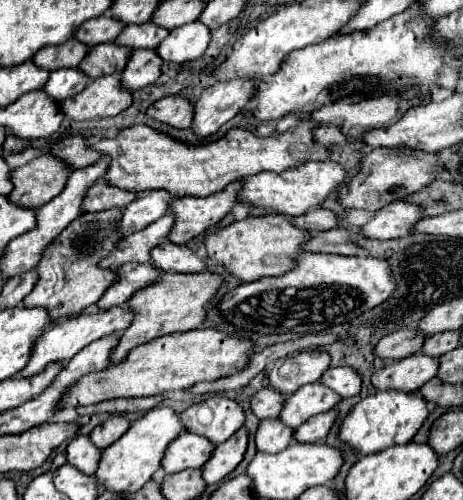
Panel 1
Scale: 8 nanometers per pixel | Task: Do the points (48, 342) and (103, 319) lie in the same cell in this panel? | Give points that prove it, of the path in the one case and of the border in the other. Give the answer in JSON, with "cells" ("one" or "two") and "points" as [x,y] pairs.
{"cells":"one","points":[[71,335]]}

